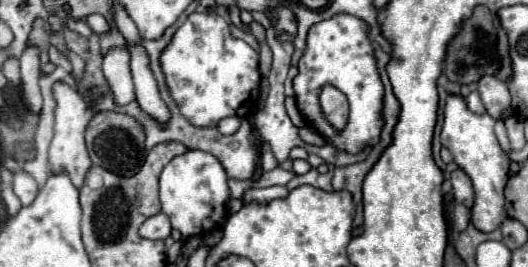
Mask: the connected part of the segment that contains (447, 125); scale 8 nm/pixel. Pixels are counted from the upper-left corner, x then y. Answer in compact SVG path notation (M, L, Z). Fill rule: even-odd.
M450 96L446 104L446 114L444 114L444 128L442 128L442 144L452 152L454 162L464 168L464 172L470 176L474 184L474 206L470 210L472 218L470 222L474 224L476 230L480 232L492 232L500 228L500 224L508 218L506 214L506 202L504 202L504 186L510 176L510 158L508 154L500 148L496 136L494 136L494 120L484 114L478 116L466 108L464 98L460 96Z

